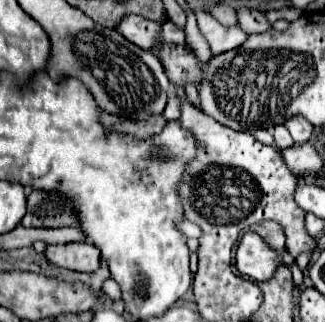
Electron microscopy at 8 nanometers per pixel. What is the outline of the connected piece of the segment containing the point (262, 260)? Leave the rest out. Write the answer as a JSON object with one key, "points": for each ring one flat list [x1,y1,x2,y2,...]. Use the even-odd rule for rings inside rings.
{"points":[[247,231,239,243,239,249,235,255,235,265,241,275,247,275,255,281,265,281,275,273,275,269,281,263,285,263,289,259,293,259,293,257,287,251,283,255,279,255,257,233]]}

